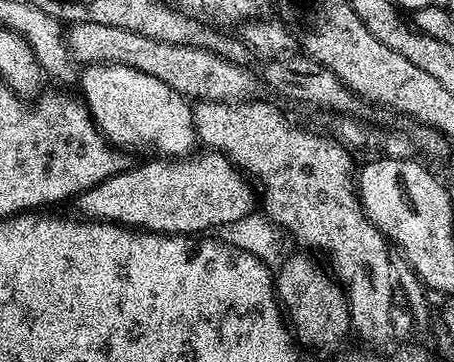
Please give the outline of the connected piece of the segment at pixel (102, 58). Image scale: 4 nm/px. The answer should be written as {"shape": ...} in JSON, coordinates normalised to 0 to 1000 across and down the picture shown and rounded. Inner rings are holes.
{"shape":[[[165,61],[143,94],[145,133],[170,177],[256,177],[324,199],[341,221],[359,221],[412,276],[434,282],[553,282],[579,249],[577,229],[542,180],[524,177],[436,127],[388,127],[359,110],[333,110],[280,77],[253,77],[207,61]]]}

